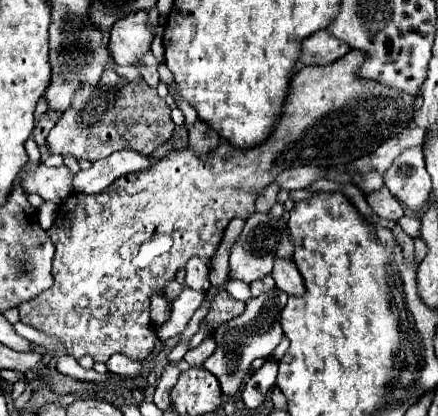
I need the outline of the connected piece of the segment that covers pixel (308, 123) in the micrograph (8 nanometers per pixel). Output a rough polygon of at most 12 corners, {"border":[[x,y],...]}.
{"border":[[366,55],[300,69],[276,131],[170,151],[48,229],[20,321],[144,361],[150,297],[298,165],[338,167],[420,99]]}

